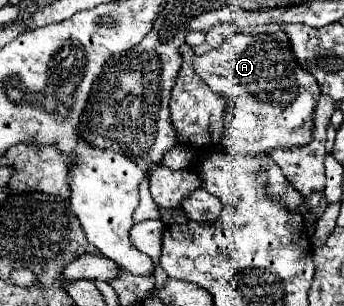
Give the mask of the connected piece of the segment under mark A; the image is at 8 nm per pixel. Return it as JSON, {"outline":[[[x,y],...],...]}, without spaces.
{"outline":[[[277,29],[275,33],[259,33],[259,35],[245,35],[237,33],[235,37],[227,39],[221,49],[207,51],[205,55],[195,57],[193,63],[195,73],[215,91],[223,93],[231,103],[225,113],[227,121],[227,135],[223,137],[225,147],[233,153],[267,153],[267,149],[287,149],[287,147],[303,147],[311,141],[313,135],[313,117],[315,117],[315,103],[319,101],[319,83],[311,73],[305,73],[291,49],[287,35]]]}

